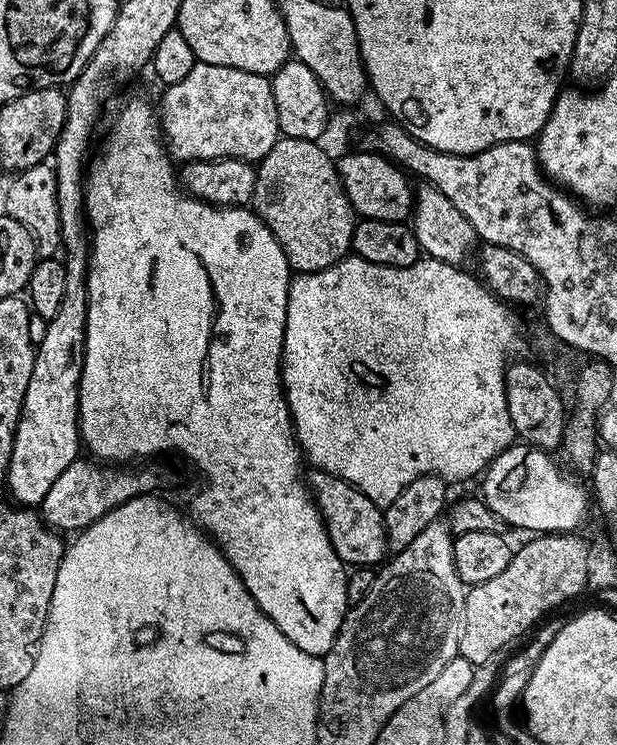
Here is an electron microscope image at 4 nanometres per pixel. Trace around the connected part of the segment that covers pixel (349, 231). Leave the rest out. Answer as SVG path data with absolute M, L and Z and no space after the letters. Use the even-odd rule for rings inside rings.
M284 136L276 141L276 144L270 150L270 154L263 156L261 160L255 165L256 181L254 182L254 198L251 202L251 209L259 216L260 221L267 226L274 234L274 238L282 246L282 250L288 259L288 265L292 267L293 273L303 274L306 272L317 272L318 270L326 270L330 266L334 266L345 256L352 252L352 239L354 238L354 230L358 223L356 211L352 209L350 198L346 194L346 190L340 181L340 175L336 169L336 160L333 157L328 157L326 153L320 149L321 145L315 140L303 140L302 138L290 138Z

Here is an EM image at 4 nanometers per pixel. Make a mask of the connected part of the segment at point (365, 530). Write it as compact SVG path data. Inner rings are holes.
M316 470L313 473L310 476L312 498L320 508L324 529L328 532L338 558L348 566L379 565L390 552L383 511L350 481L343 480L328 470Z

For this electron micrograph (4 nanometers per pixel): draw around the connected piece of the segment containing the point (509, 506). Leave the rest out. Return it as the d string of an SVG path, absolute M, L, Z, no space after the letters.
M513 446L501 452L483 473L484 492L482 499L486 506L501 520L509 529L525 528L528 534L547 534L550 532L576 532L579 524L584 520L584 511L590 508L590 492L584 488L575 475L567 471L560 472L561 465L547 451L528 446Z

